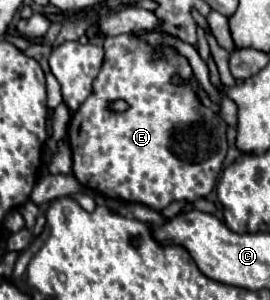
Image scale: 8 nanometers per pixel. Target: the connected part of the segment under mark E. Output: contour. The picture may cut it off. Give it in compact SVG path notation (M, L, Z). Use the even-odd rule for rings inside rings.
M133 34L107 36L103 40L105 62L95 80L95 92L83 102L79 112L71 116L67 136L73 152L73 174L81 186L91 188L111 200L139 202L153 210L161 210L173 200L197 200L207 196L223 168L227 154L227 124L215 112L201 106L195 98L197 80L193 78L189 62L171 46L149 46L137 40ZM181 74L189 82L185 86L171 84L171 78ZM123 98L129 102L129 110L113 114L107 110L107 102Z

